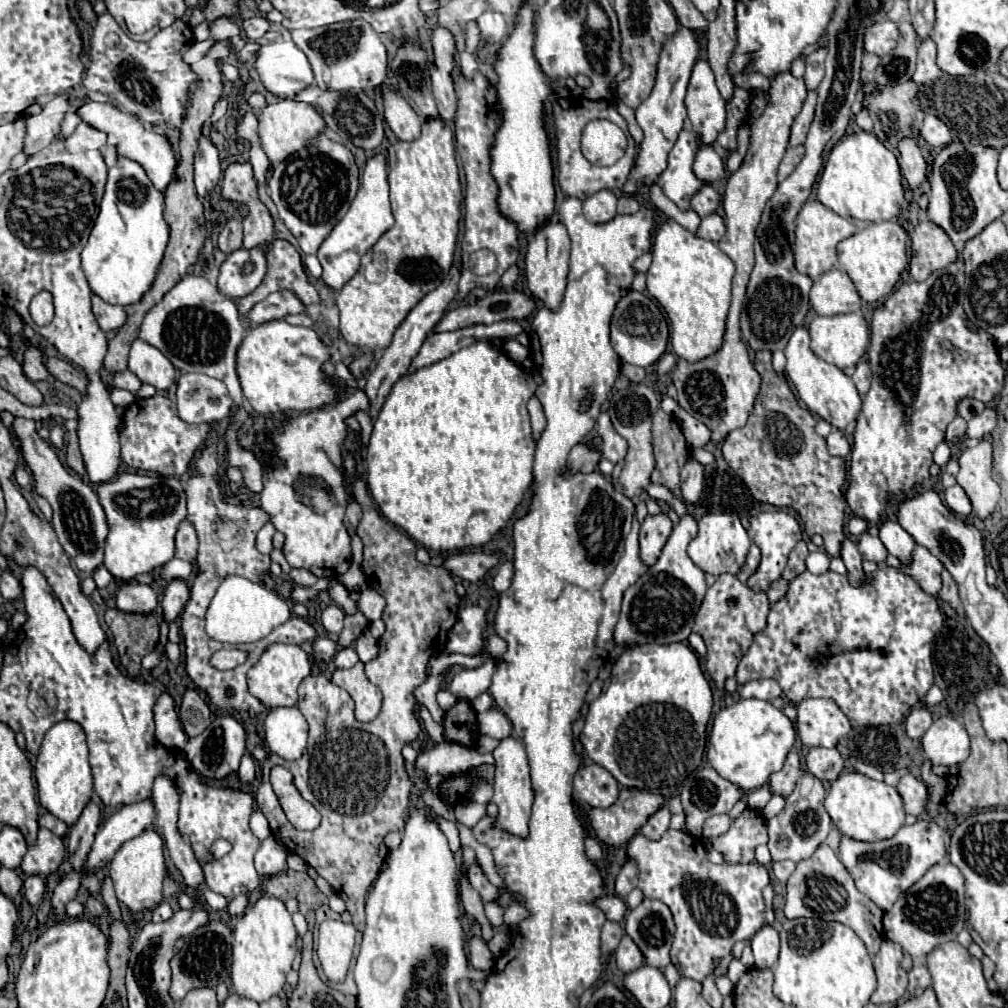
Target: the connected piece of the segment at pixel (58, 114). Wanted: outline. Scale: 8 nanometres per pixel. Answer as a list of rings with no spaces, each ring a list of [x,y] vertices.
[[[61,94],[55,96],[51,102],[47,102],[41,107],[39,114],[30,115],[28,113],[25,120],[25,146],[23,152],[27,156],[33,156],[35,152],[43,150],[45,146],[49,146],[55,136],[59,134],[59,124],[65,116],[67,110],[71,110],[69,104],[69,96]]]

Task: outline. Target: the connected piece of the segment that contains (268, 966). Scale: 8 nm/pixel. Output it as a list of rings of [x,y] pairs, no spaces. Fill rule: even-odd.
[[[261,896],[255,904],[247,906],[243,918],[233,926],[233,990],[257,1002],[265,1002],[279,994],[285,986],[285,974],[291,970],[291,962],[297,952],[295,938],[297,932],[291,922],[291,914],[281,900],[275,896]]]

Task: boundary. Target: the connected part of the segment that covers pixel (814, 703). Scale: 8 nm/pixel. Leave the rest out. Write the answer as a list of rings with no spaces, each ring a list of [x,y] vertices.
[[[807,698],[797,706],[797,734],[809,748],[835,748],[851,732],[851,724],[841,708],[829,698]]]

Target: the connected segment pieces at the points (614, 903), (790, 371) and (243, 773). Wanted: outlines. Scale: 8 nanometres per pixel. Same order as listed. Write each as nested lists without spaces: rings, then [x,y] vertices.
[[[603,896],[595,904],[605,912],[605,916],[609,920],[621,920],[625,916],[625,912],[627,912],[627,904],[619,896]]]
[[[799,326],[795,330],[795,334],[791,336],[791,340],[785,348],[785,356],[787,356],[787,366],[785,366],[787,378],[793,382],[799,398],[807,404],[807,408],[813,414],[817,414],[819,418],[823,418],[837,430],[845,430],[851,422],[857,420],[857,416],[861,412],[861,396],[859,396],[857,388],[853,386],[853,380],[849,376],[845,376],[843,370],[839,370],[833,364],[827,364],[825,360],[817,358],[811,352],[807,328]]]
[[[246,753],[241,759],[238,770],[241,783],[251,783],[255,779],[255,761],[250,753]]]

